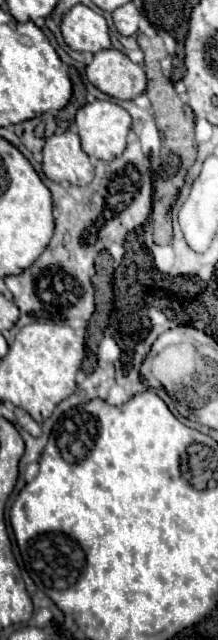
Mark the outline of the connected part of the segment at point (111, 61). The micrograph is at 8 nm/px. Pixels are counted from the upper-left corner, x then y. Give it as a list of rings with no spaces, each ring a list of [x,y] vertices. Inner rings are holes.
[[[115,48],[101,50],[93,56],[93,62],[87,66],[87,78],[95,88],[99,88],[101,92],[105,92],[113,98],[119,98],[119,100],[133,100],[147,90],[145,70],[139,64],[131,62],[129,56],[125,56],[123,52],[119,52]]]

